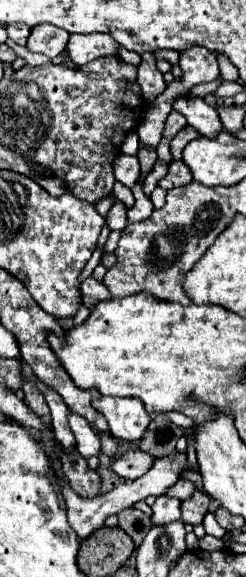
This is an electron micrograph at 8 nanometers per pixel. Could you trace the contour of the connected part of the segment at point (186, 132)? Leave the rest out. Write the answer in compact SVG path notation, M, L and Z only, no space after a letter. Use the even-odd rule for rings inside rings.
M185 127L185 129L181 129L175 137L173 137L173 141L171 141L171 155L173 155L173 159L181 159L181 149L191 141L191 139L195 139L199 133L193 129L193 127Z

